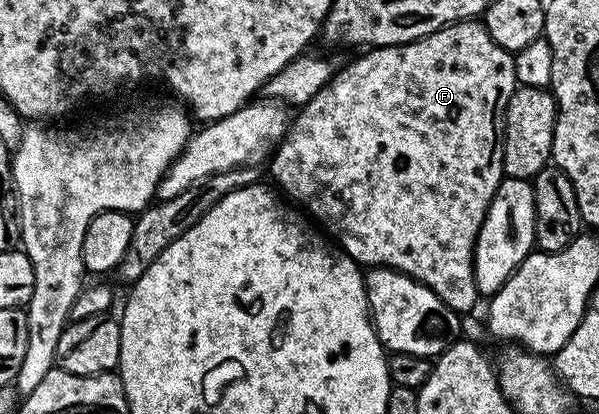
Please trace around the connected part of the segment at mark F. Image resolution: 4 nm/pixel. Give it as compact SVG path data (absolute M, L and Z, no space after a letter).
M465 21L452 23L449 27L443 27L426 37L416 39L413 43L403 43L397 47L373 47L357 55L360 56L353 63L348 63L345 67L343 64L333 75L332 80L309 103L299 108L300 116L297 119L295 116L283 139L276 144L270 155L272 175L277 183L275 186L289 200L297 199L301 203L299 204L301 208L308 207L307 214L339 244L357 265L363 265L368 269L389 267L395 271L401 271L403 275L409 275L411 279L416 279L422 285L429 287L450 310L457 313L471 312L473 310L471 307L475 305L476 299L478 300L472 264L476 238L482 229L482 221L486 217L490 201L500 182L506 178L504 174L504 118L510 97L518 86L513 52L499 47L494 37L490 37L483 22Z

